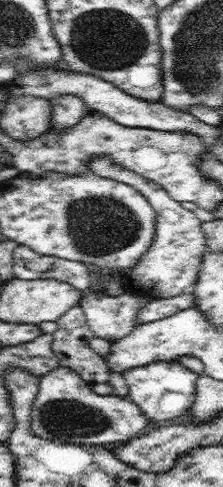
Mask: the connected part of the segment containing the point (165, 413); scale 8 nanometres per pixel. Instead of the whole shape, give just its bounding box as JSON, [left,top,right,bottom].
[122,360,198,421]

